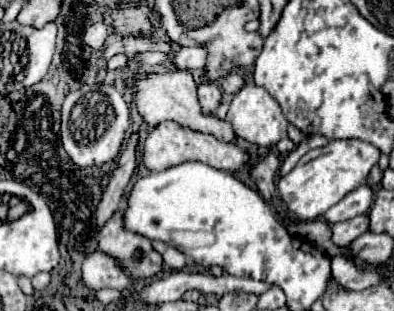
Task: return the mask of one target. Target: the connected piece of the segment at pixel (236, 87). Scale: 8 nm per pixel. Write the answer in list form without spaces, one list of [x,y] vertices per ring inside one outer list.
[[[230,73],[222,79],[222,91],[226,93],[238,93],[242,85],[244,85],[244,79],[238,73]]]

